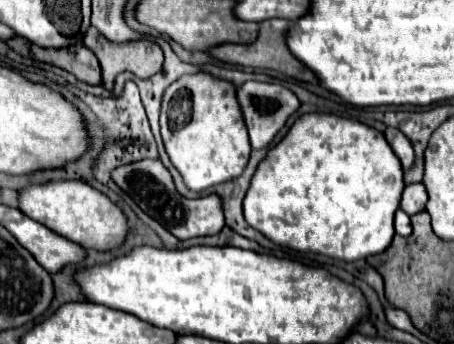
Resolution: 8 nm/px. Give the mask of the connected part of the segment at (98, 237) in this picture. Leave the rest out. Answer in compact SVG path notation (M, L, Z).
M58 181L46 185L32 185L20 191L20 211L30 219L46 225L54 233L82 245L84 249L112 251L126 241L128 219L118 205L114 205L104 193L82 181Z

